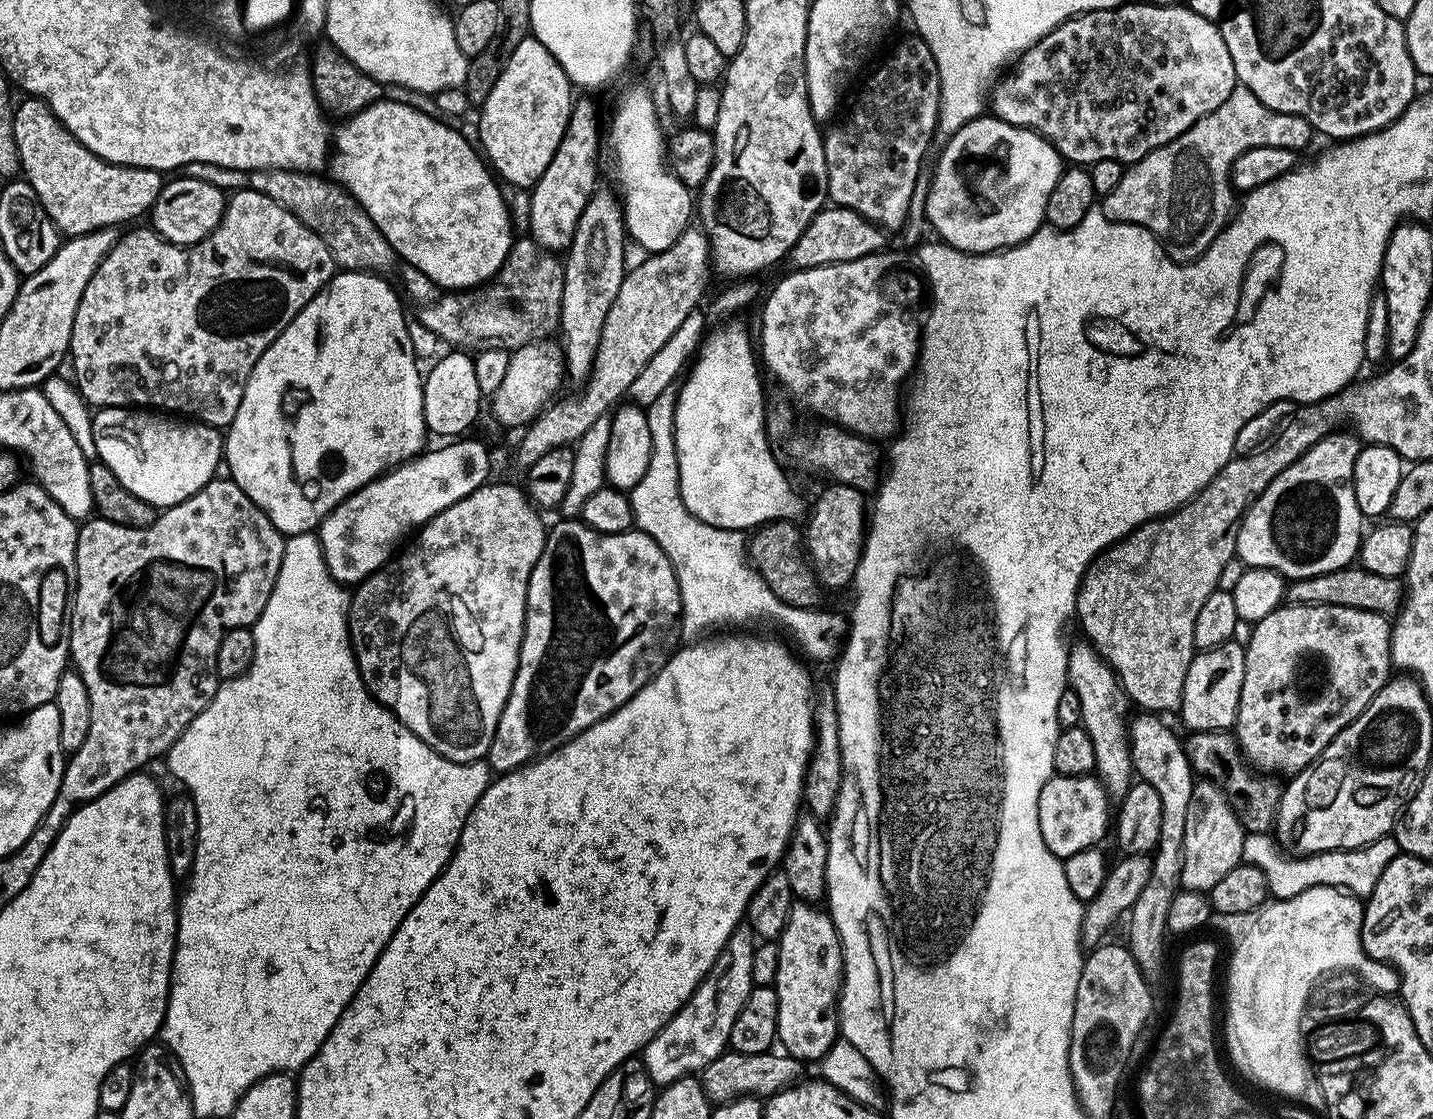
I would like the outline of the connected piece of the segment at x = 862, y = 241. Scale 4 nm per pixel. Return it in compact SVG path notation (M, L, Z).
M840 205L822 208L806 230L798 238L798 242L791 248L788 260L795 269L816 268L819 265L837 264L838 261L854 261L866 254L883 251L885 249L885 231L868 219L858 215L856 211Z

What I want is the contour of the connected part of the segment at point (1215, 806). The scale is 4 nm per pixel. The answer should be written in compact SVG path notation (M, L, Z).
M1196 782L1191 785L1192 797L1190 806L1186 806L1186 834L1184 835L1184 857L1182 858L1182 870L1180 871L1180 888L1194 890L1207 894L1225 874L1230 874L1242 863L1243 840L1246 835L1238 818L1232 813L1232 807L1224 793L1211 782Z

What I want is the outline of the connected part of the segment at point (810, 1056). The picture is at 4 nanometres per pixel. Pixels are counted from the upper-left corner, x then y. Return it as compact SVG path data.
M793 903L778 939L777 1032L779 1047L803 1062L819 1062L838 1038L838 1001L844 979L840 935L823 907Z

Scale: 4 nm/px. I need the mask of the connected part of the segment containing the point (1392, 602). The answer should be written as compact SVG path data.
M1359 566L1339 568L1338 570L1330 570L1326 574L1293 580L1286 588L1286 600L1290 604L1346 606L1354 610L1366 610L1389 618L1395 617L1399 613L1405 595L1405 585L1397 577L1370 574L1370 570Z

